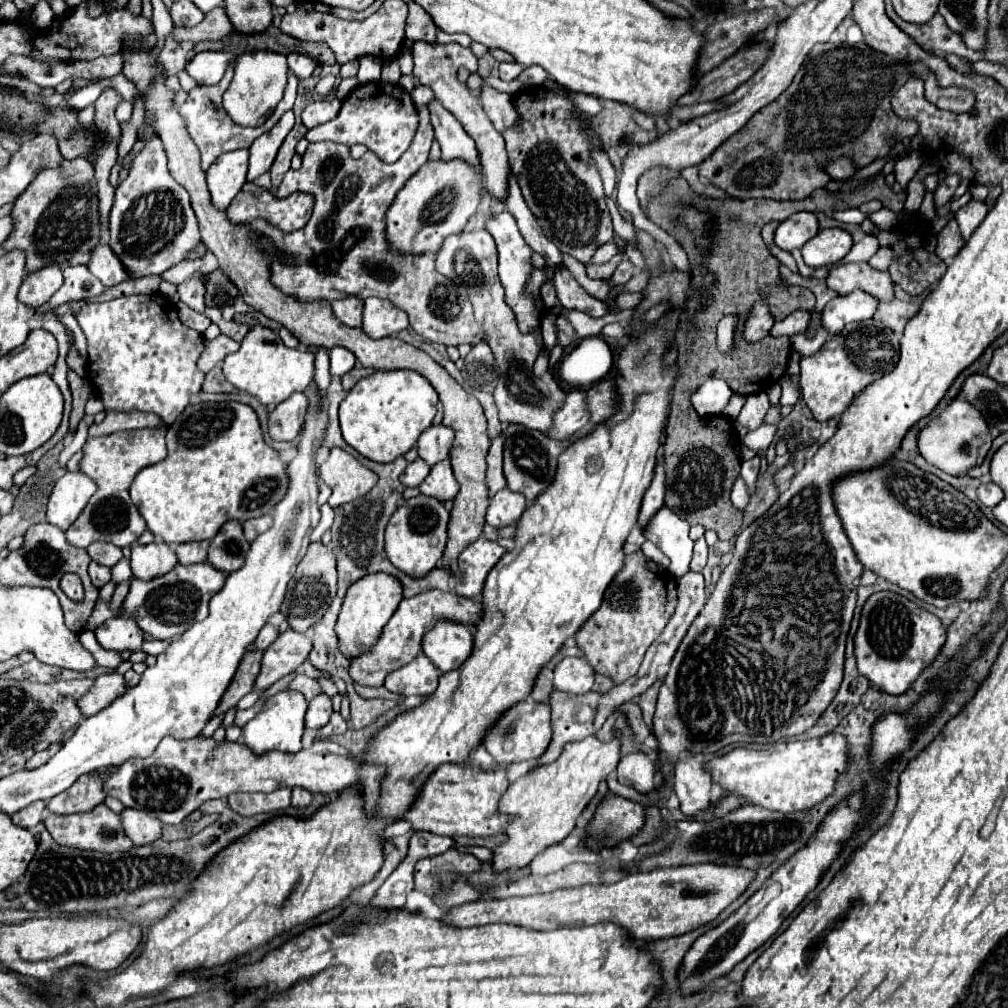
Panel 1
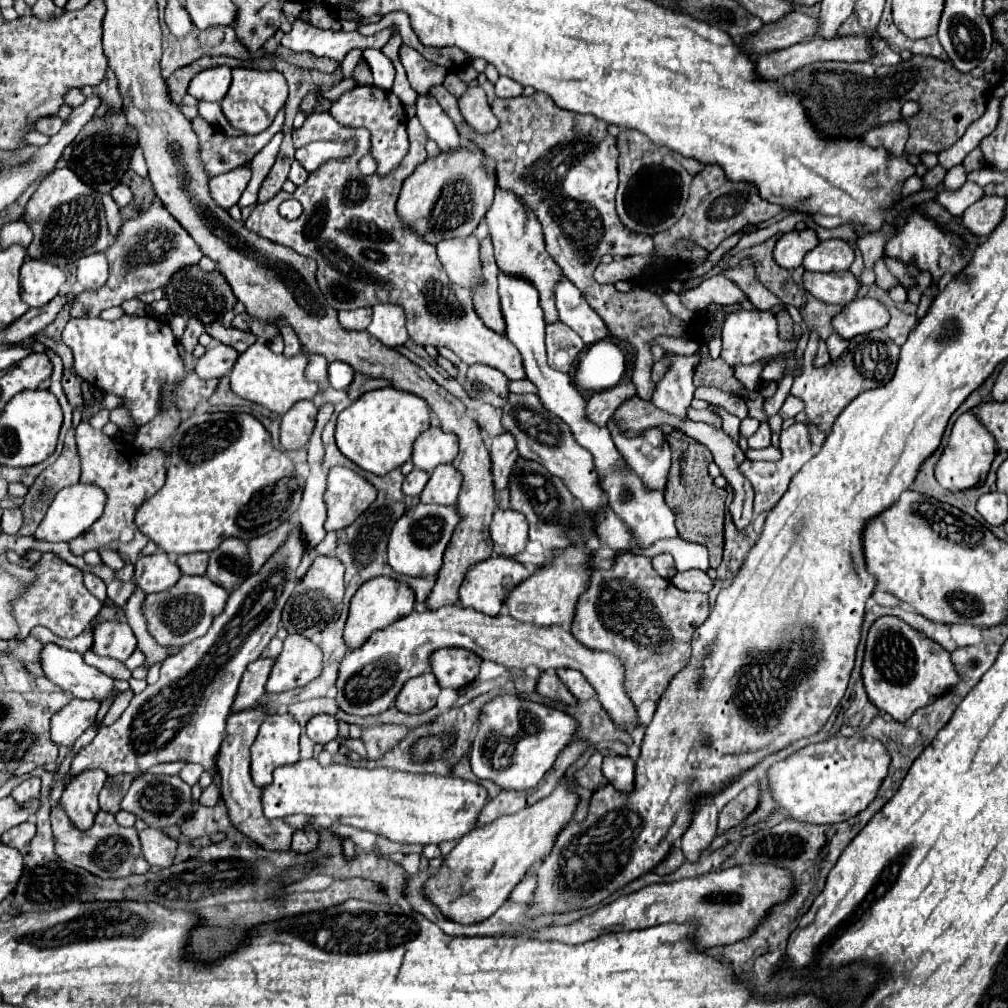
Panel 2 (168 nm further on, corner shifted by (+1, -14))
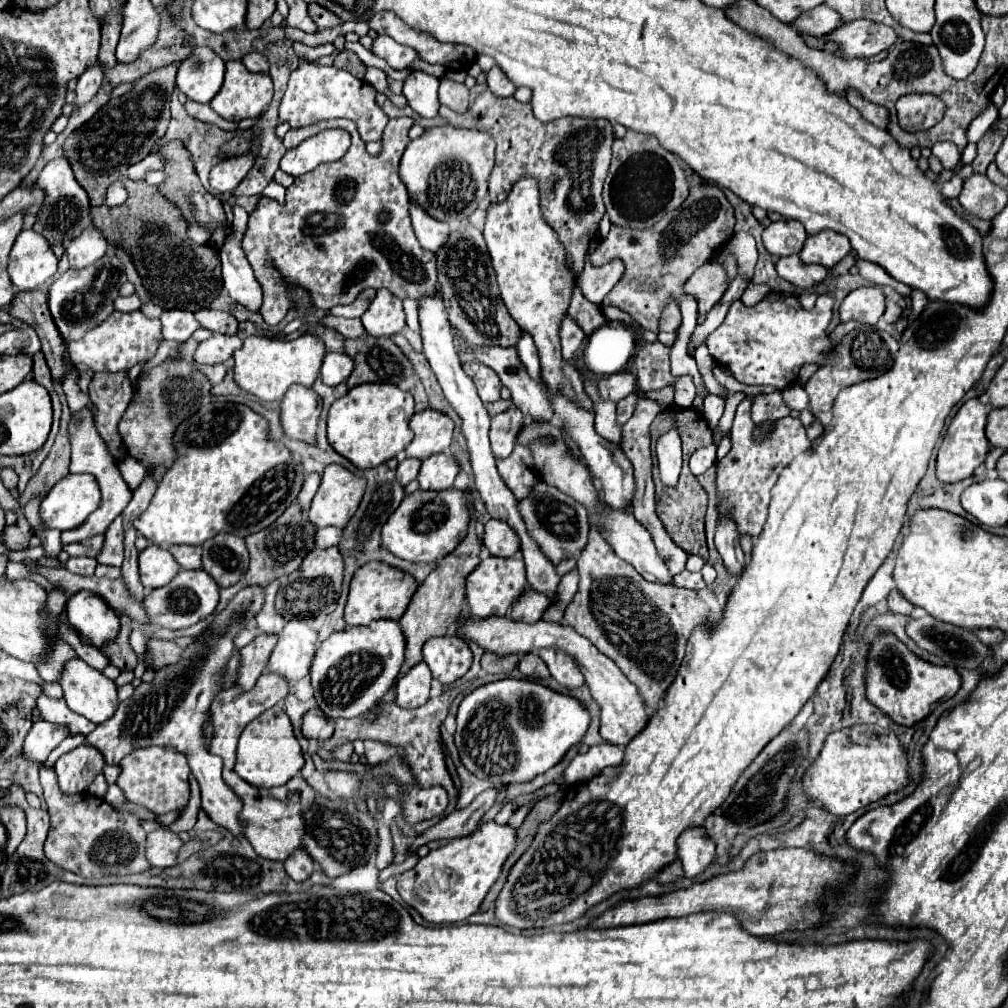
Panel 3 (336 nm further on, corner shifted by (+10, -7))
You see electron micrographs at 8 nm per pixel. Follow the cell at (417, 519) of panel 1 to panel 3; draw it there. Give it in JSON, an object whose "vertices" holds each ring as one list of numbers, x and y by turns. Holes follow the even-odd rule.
{"vertices":[[418,489,412,495,406,495,400,507,388,517,382,527,382,545,404,561,436,561,456,549,458,541,466,537,468,523,470,511,466,507,464,491,444,489,440,493,428,493]]}

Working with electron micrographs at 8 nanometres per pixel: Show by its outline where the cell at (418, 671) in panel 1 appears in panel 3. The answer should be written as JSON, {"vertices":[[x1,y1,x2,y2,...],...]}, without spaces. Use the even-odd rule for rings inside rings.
{"vertices":[[422,661,416,667,412,667,396,687,396,703,402,707,420,707,428,701,430,693,430,681,432,673,428,665]]}

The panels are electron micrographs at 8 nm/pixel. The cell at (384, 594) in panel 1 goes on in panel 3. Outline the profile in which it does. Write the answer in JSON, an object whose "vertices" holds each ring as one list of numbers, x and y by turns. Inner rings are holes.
{"vertices":[[370,561,370,563,362,565,352,577,350,595,348,595,348,603,346,603,346,611,344,611,344,621,346,621,346,625,370,625,376,619,398,621,404,615,416,589,418,589,418,583,410,573,404,573,396,567,380,563,380,561]]}

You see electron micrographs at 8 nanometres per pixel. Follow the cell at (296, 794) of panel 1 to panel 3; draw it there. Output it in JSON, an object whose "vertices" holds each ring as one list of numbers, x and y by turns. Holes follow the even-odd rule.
{"vertices":[[298,849,292,857,288,857,288,859,284,861,284,867,286,867,286,873,288,873,294,881,298,881,298,883,306,881,306,879,312,875,312,871,314,871,314,863,312,863,310,855,308,855,304,849]]}

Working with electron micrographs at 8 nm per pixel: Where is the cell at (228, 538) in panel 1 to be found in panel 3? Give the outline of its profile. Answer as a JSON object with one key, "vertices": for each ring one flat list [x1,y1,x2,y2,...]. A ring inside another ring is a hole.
{"vertices":[[220,533,202,547,202,569,218,583,218,587,230,587,244,577,248,569,248,549,244,539]]}

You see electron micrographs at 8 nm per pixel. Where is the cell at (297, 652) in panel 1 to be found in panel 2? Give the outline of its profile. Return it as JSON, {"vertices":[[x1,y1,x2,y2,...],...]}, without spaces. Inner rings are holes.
{"vertices":[[289,634,283,642,283,650,273,664,271,676,265,684,267,694,279,694,305,686,321,674,323,654,311,640]]}

